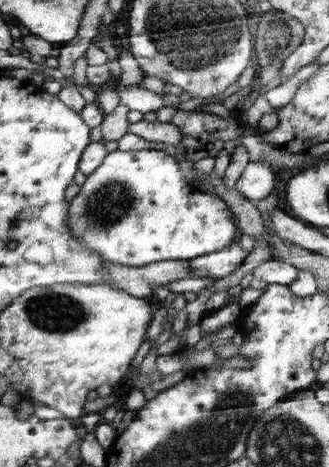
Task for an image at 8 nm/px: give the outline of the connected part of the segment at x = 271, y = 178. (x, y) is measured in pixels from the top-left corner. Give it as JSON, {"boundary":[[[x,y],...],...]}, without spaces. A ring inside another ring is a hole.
{"boundary":[[[252,161],[245,167],[235,188],[256,203],[266,198],[276,188],[275,182],[276,176],[270,164]]]}

